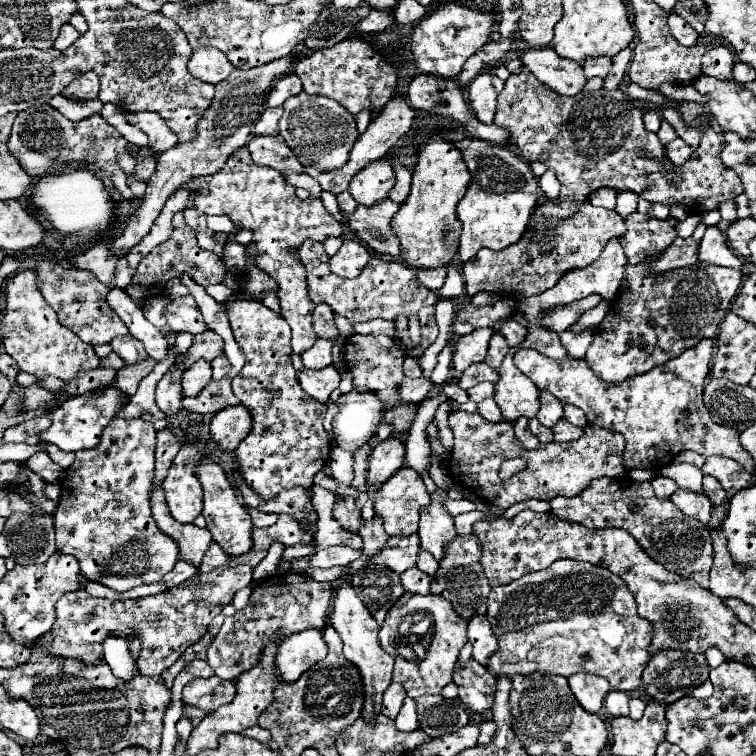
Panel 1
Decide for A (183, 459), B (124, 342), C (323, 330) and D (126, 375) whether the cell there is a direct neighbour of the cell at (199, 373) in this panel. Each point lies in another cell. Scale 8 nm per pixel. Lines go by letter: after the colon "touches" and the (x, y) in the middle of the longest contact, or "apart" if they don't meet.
A: apart
B: apart
C: apart
D: apart

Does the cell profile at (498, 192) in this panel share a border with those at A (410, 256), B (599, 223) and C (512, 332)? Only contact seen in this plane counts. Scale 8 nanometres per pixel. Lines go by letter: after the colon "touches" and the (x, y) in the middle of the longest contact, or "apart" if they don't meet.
A: touches (464, 193)
B: touches (494, 249)
C: apart

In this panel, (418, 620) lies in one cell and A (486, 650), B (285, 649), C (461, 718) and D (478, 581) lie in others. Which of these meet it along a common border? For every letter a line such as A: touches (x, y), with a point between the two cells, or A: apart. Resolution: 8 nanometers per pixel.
A: touches (466, 632)
B: apart
C: touches (428, 693)
D: touches (451, 605)

